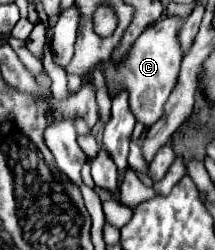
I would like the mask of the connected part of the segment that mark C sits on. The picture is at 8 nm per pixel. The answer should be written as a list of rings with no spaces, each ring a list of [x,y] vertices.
[[[164,16],[158,22],[154,22],[150,28],[146,28],[138,40],[132,44],[128,58],[120,66],[112,66],[112,62],[106,64],[106,84],[110,90],[110,96],[118,92],[118,88],[128,88],[130,92],[130,108],[138,122],[144,126],[152,126],[164,112],[164,104],[176,84],[178,72],[180,72],[180,60],[182,60],[182,48],[178,42],[182,18],[178,16]]]

